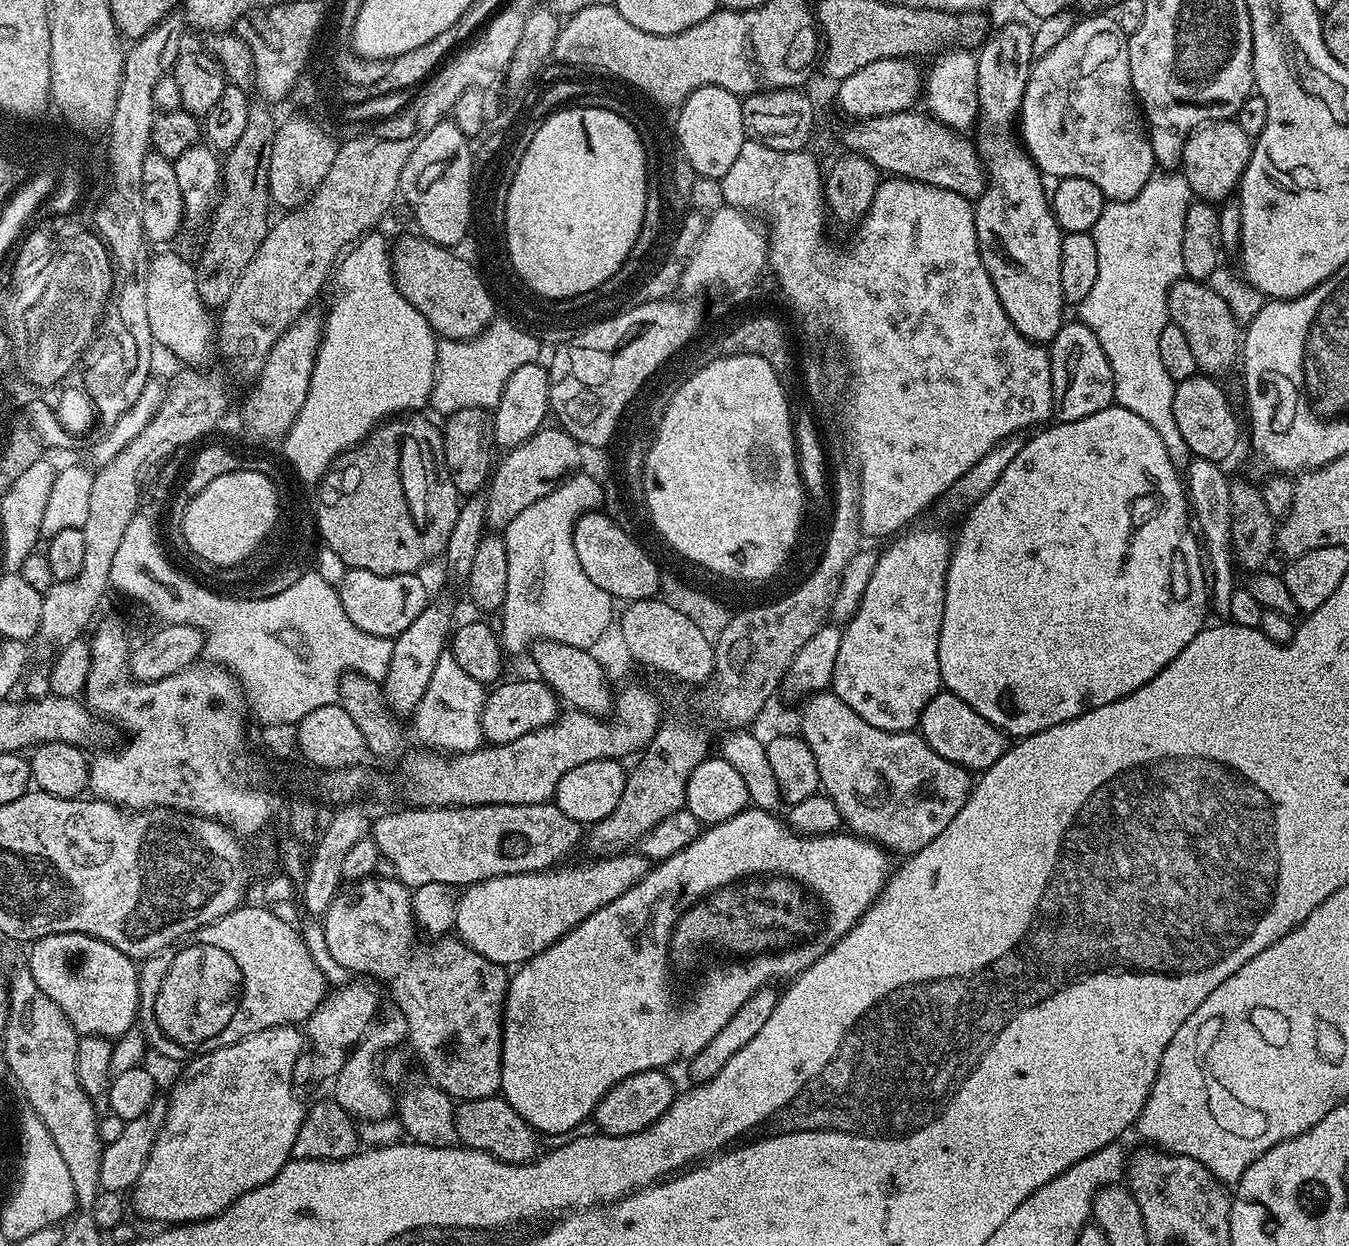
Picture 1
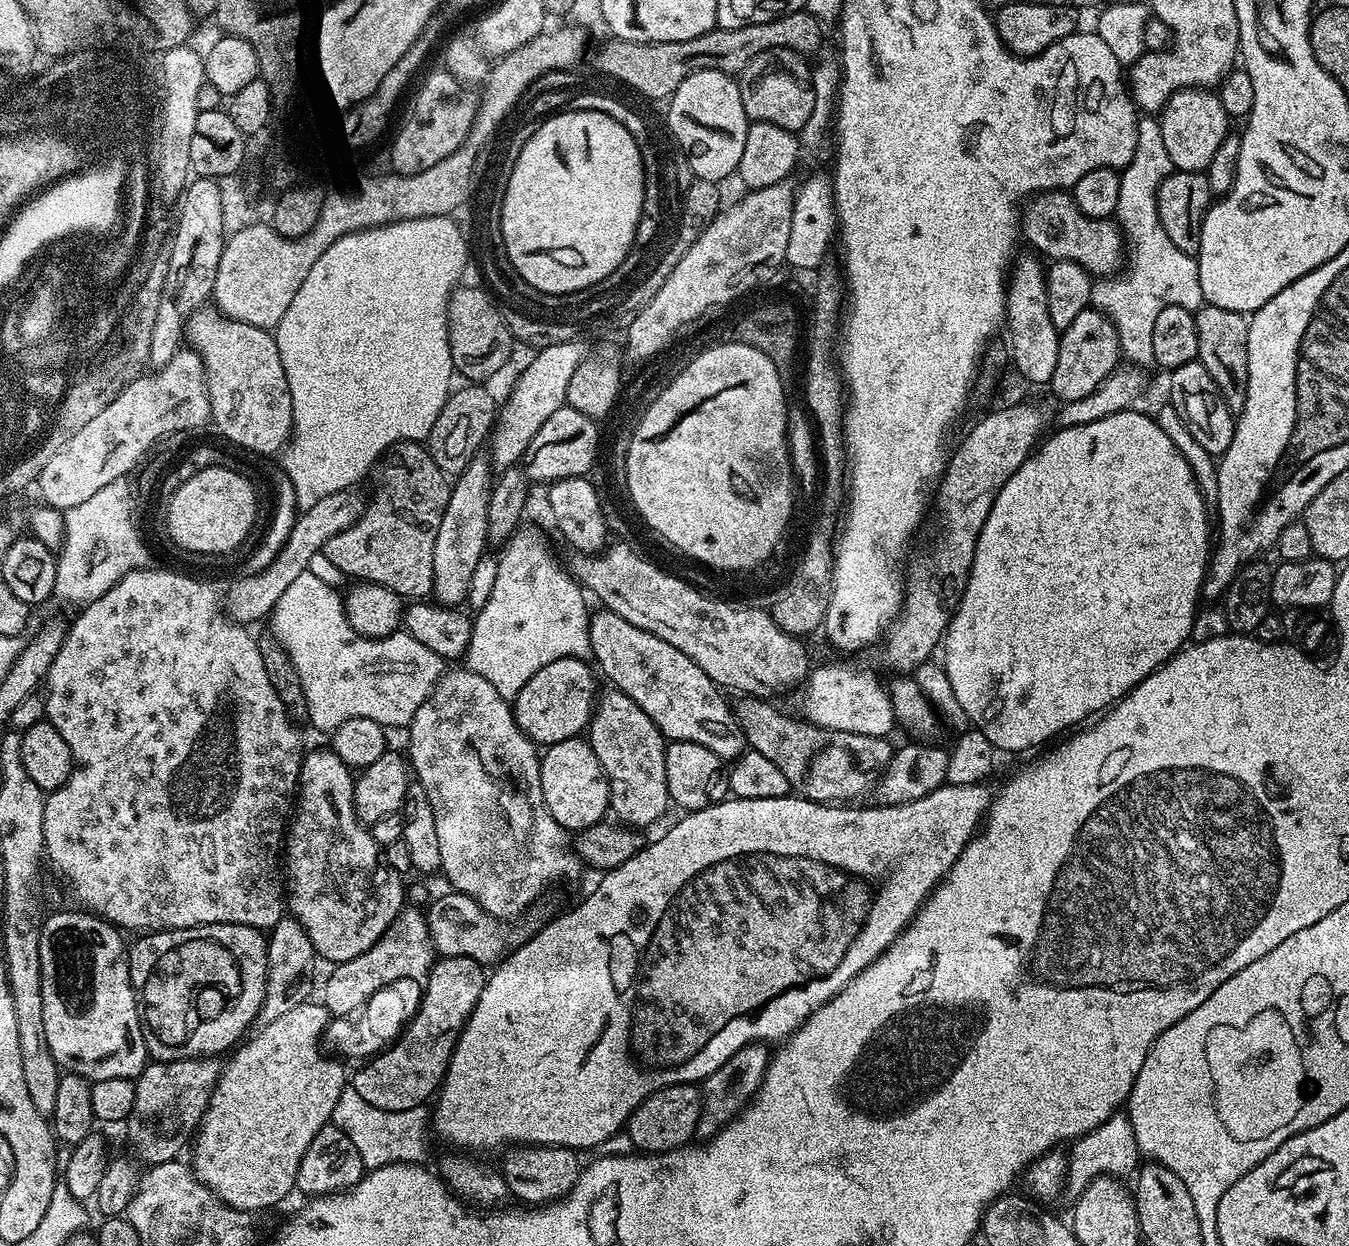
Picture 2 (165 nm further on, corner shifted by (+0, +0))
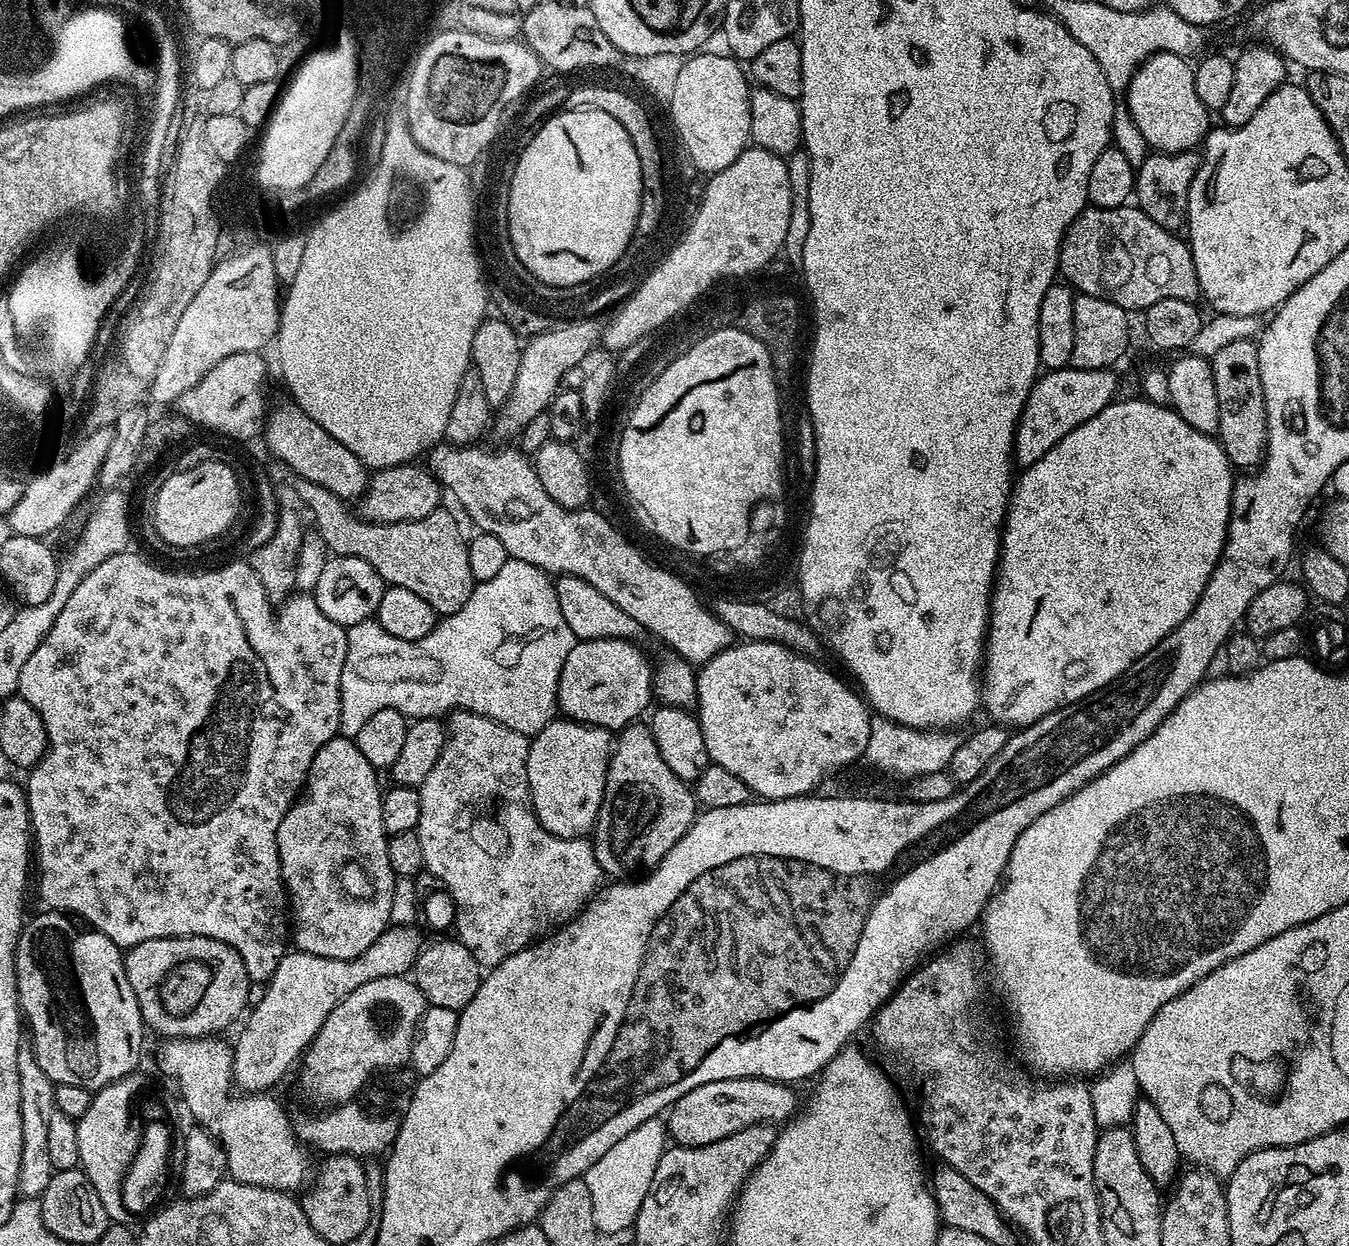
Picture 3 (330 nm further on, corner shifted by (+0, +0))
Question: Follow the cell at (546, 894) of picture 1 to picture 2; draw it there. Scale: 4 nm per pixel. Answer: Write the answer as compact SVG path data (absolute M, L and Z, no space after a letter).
M448 890L445 896L440 896L435 900L436 897L427 905L426 915L428 917L428 929L430 930L433 949L441 957L461 956L462 958L470 958L474 962L481 964L481 966L492 966L503 960L512 951L514 939L512 940L512 932L508 929L511 927L505 921L490 915L474 898L470 898L466 894L455 890Z

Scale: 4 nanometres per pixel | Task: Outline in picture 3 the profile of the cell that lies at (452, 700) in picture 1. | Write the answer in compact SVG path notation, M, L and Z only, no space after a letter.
M453 711L446 720L442 754L438 762L434 762L434 770L426 774L426 782L418 789L422 818L418 818L415 831L418 842L422 842L425 869L438 878L454 898L455 935L488 970L510 958L510 954L518 954L518 950L567 924L602 884L602 873L591 839L563 840L550 834L538 822L526 778L529 743L529 737L490 718L473 712Z

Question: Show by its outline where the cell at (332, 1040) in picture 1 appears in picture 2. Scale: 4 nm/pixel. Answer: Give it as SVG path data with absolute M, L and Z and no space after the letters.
M405 906L396 916L396 921L389 926L381 940L370 950L358 954L358 958L350 958L346 962L335 965L324 984L322 1003L333 1017L344 1016L363 1007L376 991L400 978L427 981L432 971L434 949L428 917L419 907Z

